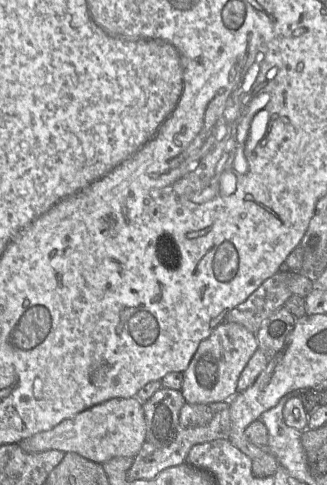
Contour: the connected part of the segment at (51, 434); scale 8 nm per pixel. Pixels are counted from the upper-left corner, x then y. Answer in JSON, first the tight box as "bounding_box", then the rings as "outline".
{"bounding_box":[18,397,146,464],"outline":[[[135,397],[112,398],[60,422],[51,430],[26,438],[18,445],[28,453],[56,449],[73,452],[95,463],[104,464],[115,457],[135,458],[145,442],[146,423],[143,404]]]}

